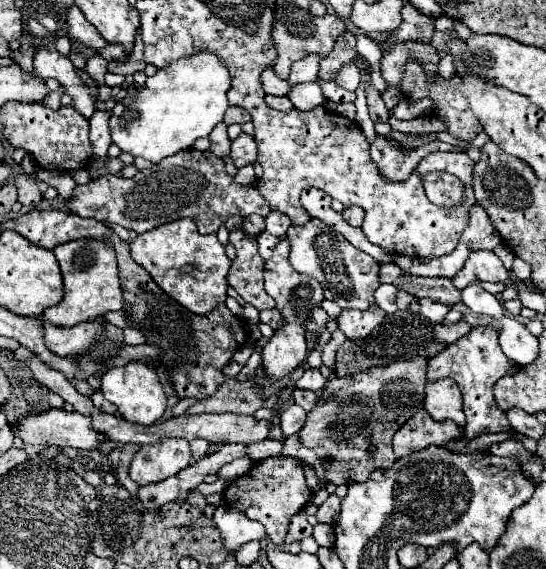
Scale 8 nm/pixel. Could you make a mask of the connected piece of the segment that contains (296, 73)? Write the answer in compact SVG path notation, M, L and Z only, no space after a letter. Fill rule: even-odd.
M317 54L305 56L303 60L297 60L293 64L291 76L289 76L289 84L313 82L313 80L317 80L317 72L319 72L319 56Z

